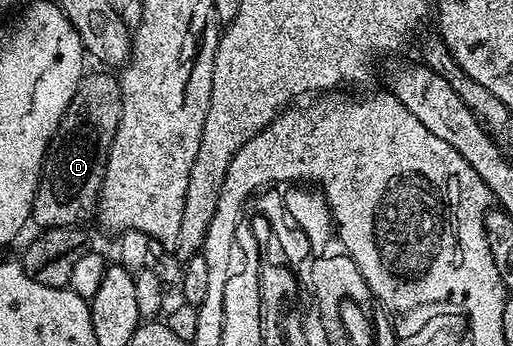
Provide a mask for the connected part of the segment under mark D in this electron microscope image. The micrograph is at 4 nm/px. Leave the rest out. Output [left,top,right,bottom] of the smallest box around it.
[32,70,122,229]

